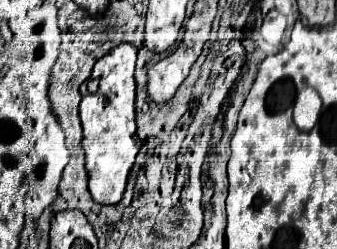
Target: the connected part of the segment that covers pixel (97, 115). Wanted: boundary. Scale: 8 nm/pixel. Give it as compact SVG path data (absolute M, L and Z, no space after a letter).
M119 44L97 60L89 80L81 86L79 118L83 124L83 150L89 174L89 192L97 204L119 204L127 176L135 164L141 140L135 134L135 60L137 48Z

